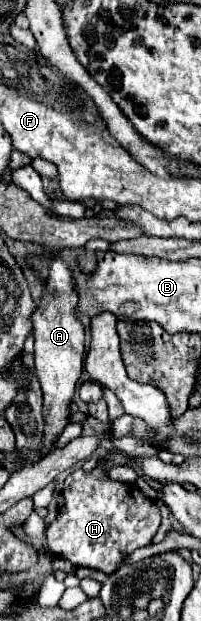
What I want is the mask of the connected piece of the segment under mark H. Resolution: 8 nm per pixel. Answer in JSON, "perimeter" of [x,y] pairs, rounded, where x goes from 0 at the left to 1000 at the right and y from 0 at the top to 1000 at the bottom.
{"perimeter":[[[522,757],[353,760],[353,767],[333,767],[323,779],[313,779],[313,805],[323,805],[323,812],[294,821],[284,834],[234,847],[234,879],[274,895],[323,899],[323,902],[363,905],[373,911],[423,911],[423,915],[463,915],[463,918],[552,924],[602,911],[602,905],[652,889],[751,876],[761,863],[791,853],[801,831],[791,831],[781,808],[731,802],[672,779],[552,773]]]}

